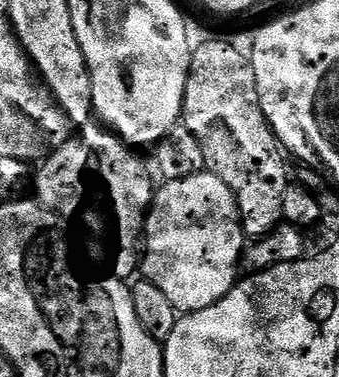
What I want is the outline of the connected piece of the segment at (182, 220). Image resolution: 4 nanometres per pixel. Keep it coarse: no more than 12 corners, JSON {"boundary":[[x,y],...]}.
{"boundary":[[221,177],[173,179],[145,220],[146,282],[179,313],[221,301],[245,248]]}

